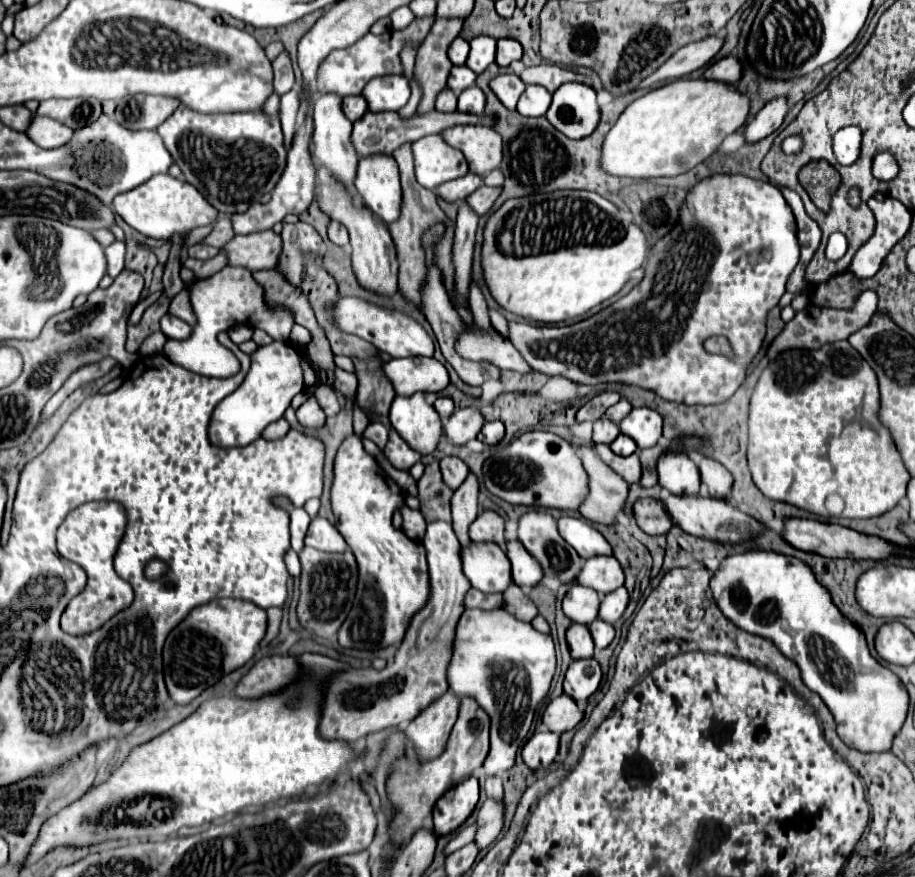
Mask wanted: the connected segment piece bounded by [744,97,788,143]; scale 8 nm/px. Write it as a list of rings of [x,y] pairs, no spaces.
[[[774,97],[772,101],[768,101],[764,105],[764,109],[760,109],[760,113],[756,113],[754,121],[746,125],[746,129],[744,129],[746,141],[754,143],[754,141],[764,139],[770,133],[774,133],[782,125],[786,113],[788,113],[788,99],[786,97]]]

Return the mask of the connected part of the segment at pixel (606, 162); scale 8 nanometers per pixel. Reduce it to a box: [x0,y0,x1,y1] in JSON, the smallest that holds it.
[602,79,750,179]

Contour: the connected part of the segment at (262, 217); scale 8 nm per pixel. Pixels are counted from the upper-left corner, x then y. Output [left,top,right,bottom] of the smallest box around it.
[232,115,316,235]

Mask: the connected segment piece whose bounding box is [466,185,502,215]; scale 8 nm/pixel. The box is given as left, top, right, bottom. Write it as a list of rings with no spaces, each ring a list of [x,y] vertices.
[[[480,185],[466,201],[472,205],[472,209],[476,209],[478,215],[484,215],[494,201],[498,199],[498,195],[502,193],[502,187],[488,187],[488,185]]]

